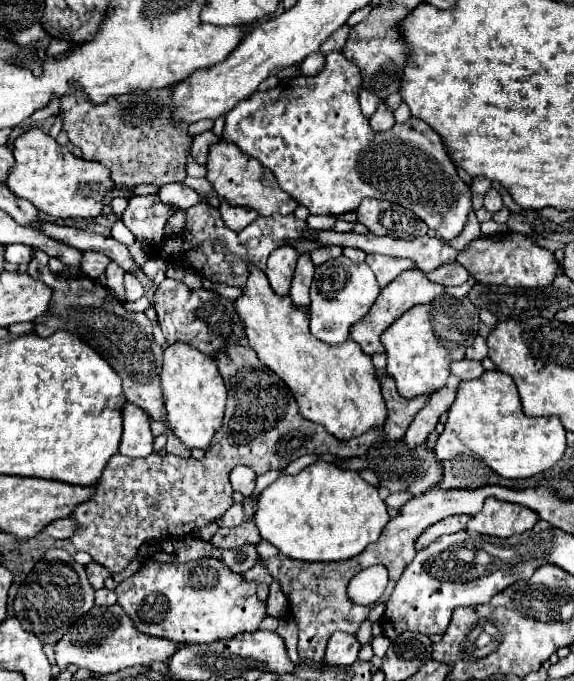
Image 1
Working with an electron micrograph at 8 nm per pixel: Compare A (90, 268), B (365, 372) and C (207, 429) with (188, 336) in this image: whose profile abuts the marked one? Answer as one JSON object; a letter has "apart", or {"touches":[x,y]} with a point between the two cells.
{"A":"apart","B":{"touches":[243,323]},"C":{"touches":[194,347]}}

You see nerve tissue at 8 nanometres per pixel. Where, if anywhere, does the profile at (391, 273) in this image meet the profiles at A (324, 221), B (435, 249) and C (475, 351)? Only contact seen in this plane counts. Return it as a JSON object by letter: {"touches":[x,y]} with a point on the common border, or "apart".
{"A":"apart","B":{"touches":[412,261]},"C":"apart"}

